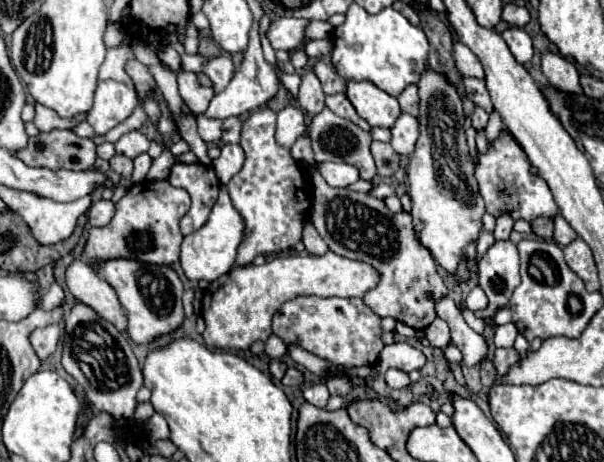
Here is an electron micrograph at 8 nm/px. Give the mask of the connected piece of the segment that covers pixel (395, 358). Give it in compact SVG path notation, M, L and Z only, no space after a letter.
M391 344L385 346L379 360L377 360L377 372L385 374L387 368L397 368L403 372L411 372L411 370L421 370L425 364L425 356L421 350L409 346L409 344Z

